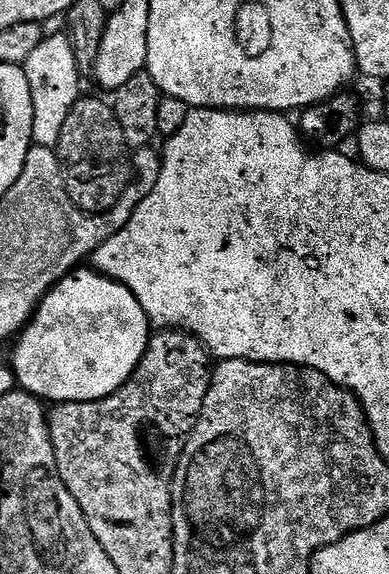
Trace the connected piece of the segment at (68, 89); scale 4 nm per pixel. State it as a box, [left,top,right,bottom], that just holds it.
[25,35,81,149]

